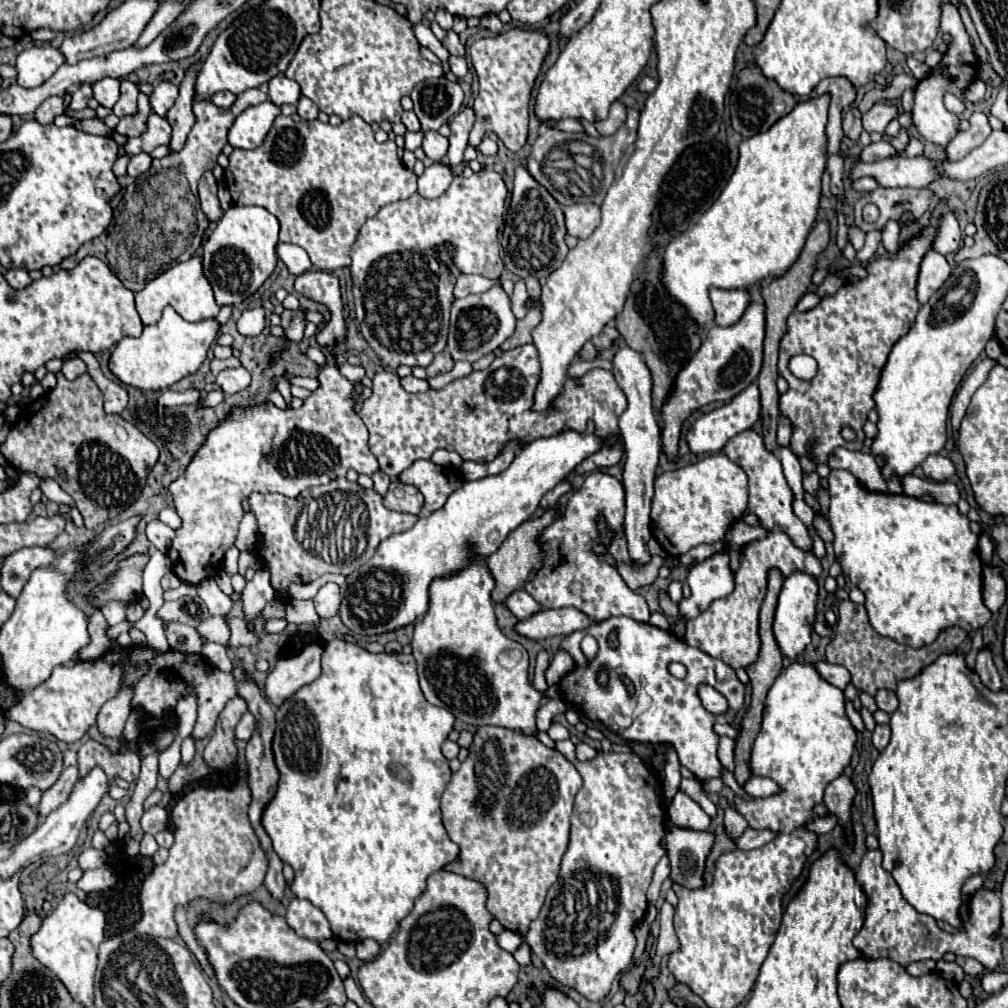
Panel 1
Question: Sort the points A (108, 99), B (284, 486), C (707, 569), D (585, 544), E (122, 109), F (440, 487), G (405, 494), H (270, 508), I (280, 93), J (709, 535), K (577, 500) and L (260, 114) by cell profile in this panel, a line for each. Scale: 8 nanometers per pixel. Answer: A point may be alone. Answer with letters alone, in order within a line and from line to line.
A
B
C
D K
E
F
G
H
I
J
L

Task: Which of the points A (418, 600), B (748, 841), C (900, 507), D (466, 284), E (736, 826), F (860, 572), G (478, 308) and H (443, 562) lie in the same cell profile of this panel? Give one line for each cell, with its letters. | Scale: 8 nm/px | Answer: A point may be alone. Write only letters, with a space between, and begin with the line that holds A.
A H
B
C F
D
E
G

